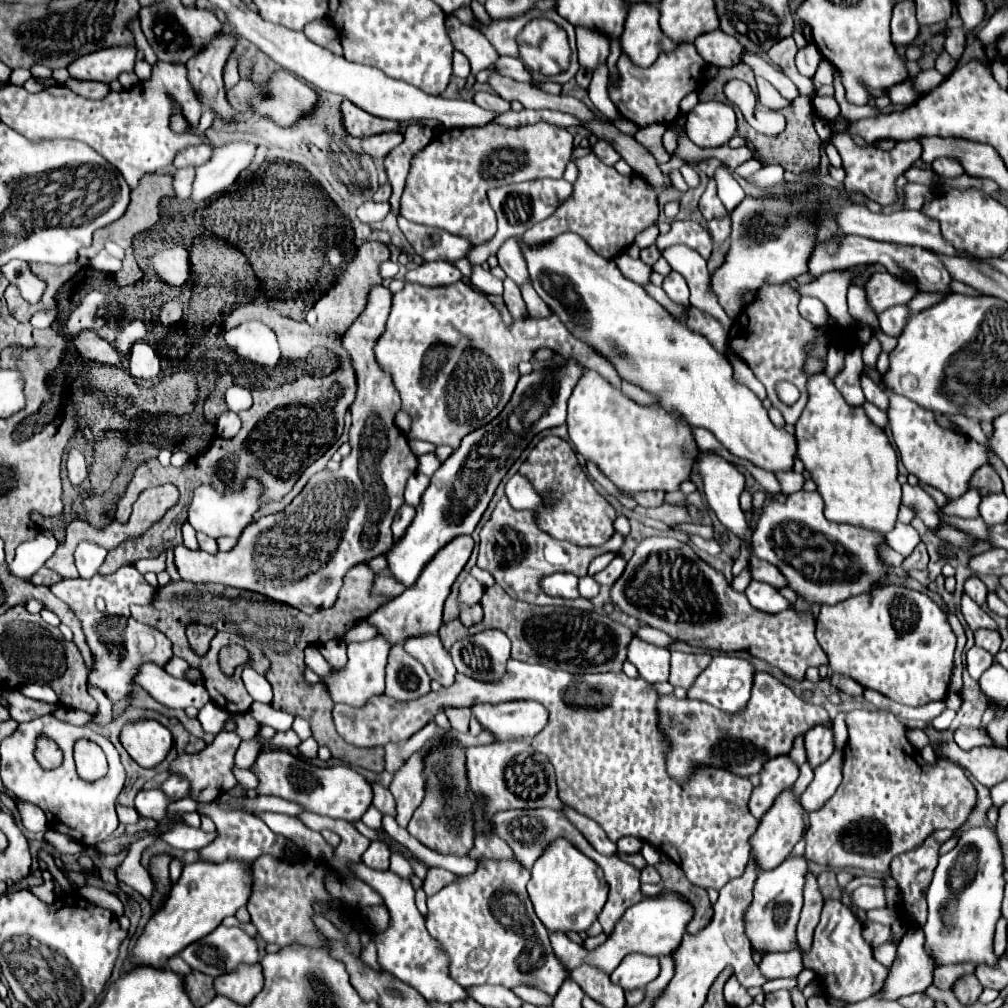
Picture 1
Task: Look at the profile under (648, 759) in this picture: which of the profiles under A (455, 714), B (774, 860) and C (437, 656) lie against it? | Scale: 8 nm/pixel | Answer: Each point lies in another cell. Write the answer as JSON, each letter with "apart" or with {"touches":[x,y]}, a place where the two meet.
{"A":{"touches":[458,707]},"B":{"touches":[749,843]},"C":{"touches":[453,682]}}

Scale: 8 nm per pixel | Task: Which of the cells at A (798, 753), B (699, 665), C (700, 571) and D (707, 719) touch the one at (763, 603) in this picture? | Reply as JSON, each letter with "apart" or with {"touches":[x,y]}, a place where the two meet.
{"A":"apart","B":"apart","C":{"touches":[760,609]},"D":"apart"}

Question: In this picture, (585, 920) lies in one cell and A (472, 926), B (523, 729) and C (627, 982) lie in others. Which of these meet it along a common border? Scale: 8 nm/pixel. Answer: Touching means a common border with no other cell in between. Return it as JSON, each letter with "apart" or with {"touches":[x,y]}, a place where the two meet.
{"A":{"touches":[532,904]},"B":"apart","C":"apart"}

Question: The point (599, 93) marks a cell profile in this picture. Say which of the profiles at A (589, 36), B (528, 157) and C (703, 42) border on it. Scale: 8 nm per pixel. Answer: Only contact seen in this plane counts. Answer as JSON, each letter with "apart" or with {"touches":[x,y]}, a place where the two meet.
{"A":{"touches":[598,65]},"B":"apart","C":"apart"}

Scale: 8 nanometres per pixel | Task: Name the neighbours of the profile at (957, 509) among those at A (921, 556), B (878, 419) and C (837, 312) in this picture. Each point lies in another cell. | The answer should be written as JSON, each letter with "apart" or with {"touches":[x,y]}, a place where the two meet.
{"A":"apart","B":"apart","C":"apart"}

